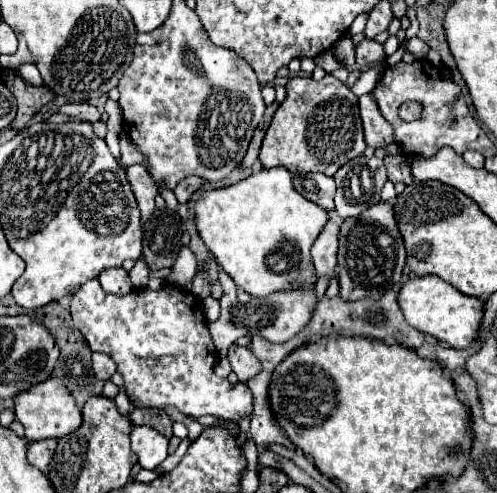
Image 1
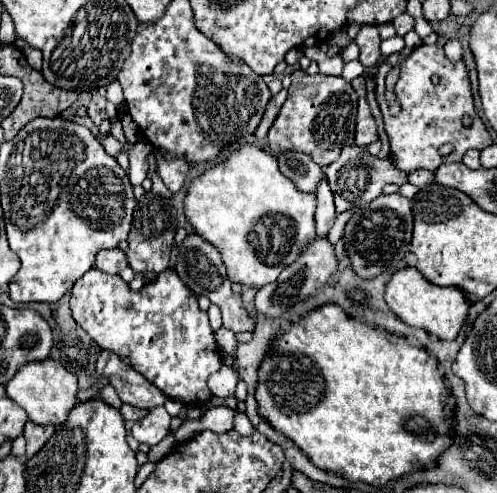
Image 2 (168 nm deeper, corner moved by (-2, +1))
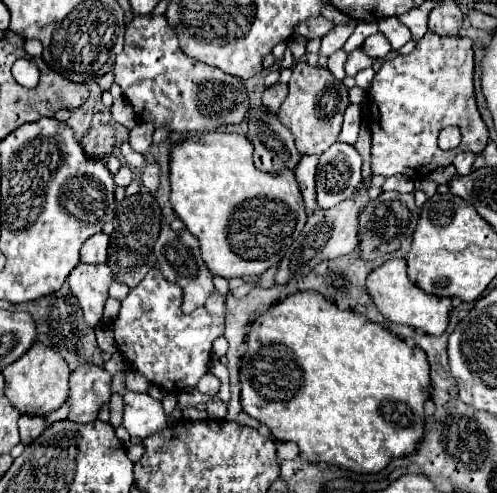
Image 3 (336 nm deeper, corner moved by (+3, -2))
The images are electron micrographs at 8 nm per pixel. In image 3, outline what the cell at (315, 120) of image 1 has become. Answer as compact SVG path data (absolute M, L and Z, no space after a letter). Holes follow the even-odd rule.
M298 62L292 68L292 78L288 82L290 92L282 102L278 116L286 128L290 128L296 148L300 154L322 154L334 140L338 140L338 132L342 128L342 116L348 102L348 88L332 76L328 68L310 66L308 62Z

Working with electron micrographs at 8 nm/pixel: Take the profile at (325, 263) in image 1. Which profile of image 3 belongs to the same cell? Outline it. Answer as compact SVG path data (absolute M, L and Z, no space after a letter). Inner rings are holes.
M302 154L300 160L298 160L298 164L296 164L296 170L294 170L308 212L314 212L318 208L318 204L314 200L314 174L316 174L316 164L318 164L318 158L316 156Z

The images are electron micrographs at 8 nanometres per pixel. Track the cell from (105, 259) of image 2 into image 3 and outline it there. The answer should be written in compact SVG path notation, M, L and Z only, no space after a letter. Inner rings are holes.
M98 232L82 244L80 260L84 264L102 264L106 262L106 248L108 248L108 236L104 232Z

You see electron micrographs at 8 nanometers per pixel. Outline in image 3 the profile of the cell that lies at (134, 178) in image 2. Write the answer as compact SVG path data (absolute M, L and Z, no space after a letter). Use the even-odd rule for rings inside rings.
M150 120L148 122L138 122L130 132L130 146L140 154L146 152L152 144L152 134L154 134L154 124Z

